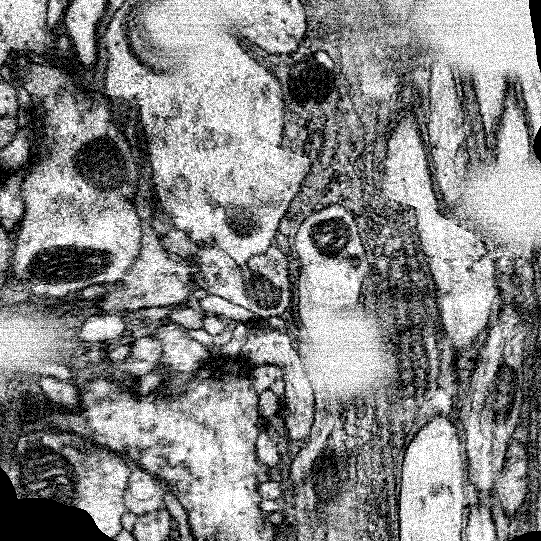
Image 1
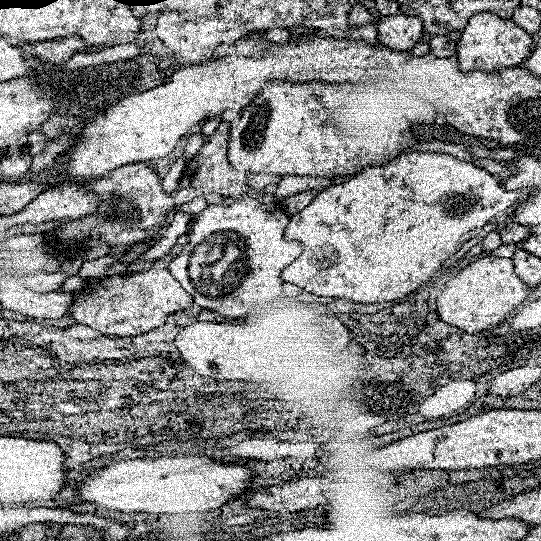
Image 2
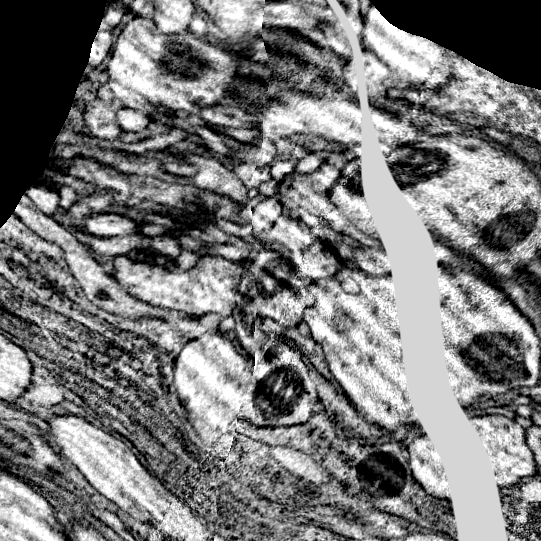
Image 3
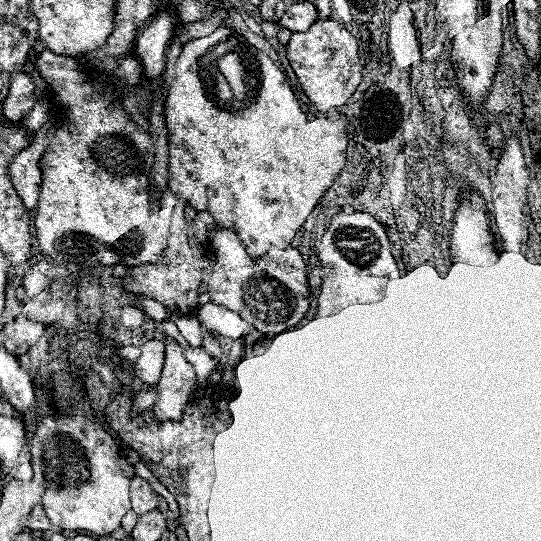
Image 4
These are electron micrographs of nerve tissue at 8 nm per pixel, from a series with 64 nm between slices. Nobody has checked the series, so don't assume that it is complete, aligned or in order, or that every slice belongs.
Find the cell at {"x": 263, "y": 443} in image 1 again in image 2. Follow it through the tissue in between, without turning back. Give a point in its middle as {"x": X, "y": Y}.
{"x": 40, "y": 283}

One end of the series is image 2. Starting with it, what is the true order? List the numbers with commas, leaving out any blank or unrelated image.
2, 3, 4, 1

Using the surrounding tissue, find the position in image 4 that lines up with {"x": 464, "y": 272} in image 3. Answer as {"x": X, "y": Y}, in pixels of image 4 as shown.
{"x": 168, "y": 158}

